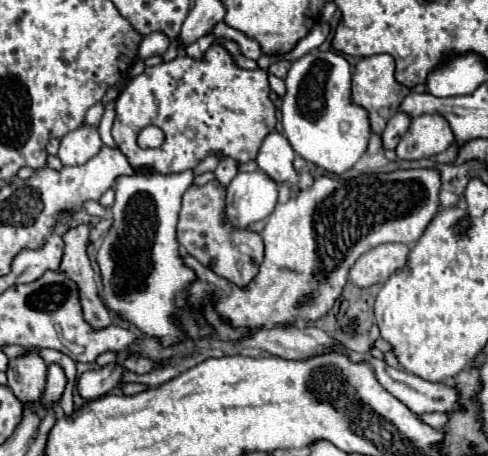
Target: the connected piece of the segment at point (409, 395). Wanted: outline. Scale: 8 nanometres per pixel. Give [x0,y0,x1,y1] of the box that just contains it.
[346,350,460,416]

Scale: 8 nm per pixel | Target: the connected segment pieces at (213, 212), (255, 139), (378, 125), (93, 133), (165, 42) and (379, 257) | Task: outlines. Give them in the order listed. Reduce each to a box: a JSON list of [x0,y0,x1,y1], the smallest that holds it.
[[178,180,264,286],[112,44,276,174],[352,54,410,132],[58,126,102,166],[138,32,170,60],[348,244,410,288]]

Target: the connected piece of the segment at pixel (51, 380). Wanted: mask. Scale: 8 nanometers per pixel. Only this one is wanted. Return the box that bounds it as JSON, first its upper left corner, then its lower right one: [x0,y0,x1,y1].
[42,364,66,404]

